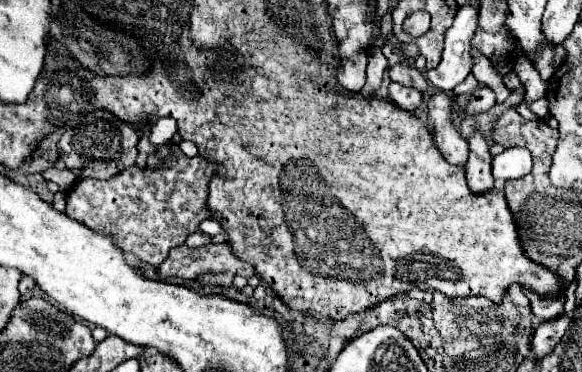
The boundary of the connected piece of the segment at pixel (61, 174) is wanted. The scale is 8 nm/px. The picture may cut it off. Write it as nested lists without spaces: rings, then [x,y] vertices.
[[[51,167],[41,174],[46,181],[56,183],[62,190],[71,188],[77,181],[75,174],[66,168]]]

